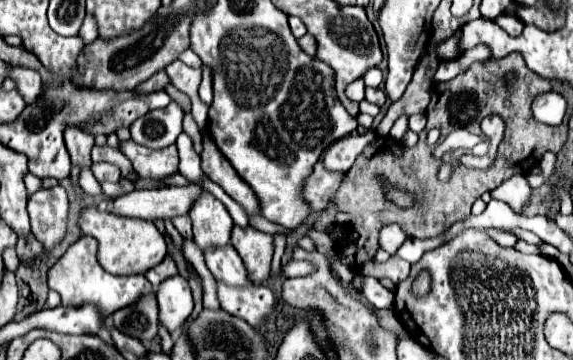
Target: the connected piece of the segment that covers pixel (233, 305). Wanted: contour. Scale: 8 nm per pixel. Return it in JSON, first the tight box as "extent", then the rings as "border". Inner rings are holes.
{"extent":[217,281,277,327],"border":[[[217,281],[217,297],[223,311],[245,319],[253,327],[263,325],[277,305],[277,299],[269,287],[253,283],[245,287],[231,287]]]}

